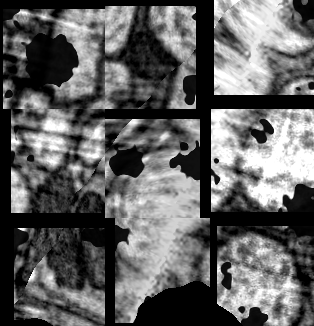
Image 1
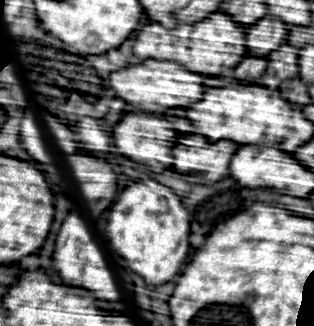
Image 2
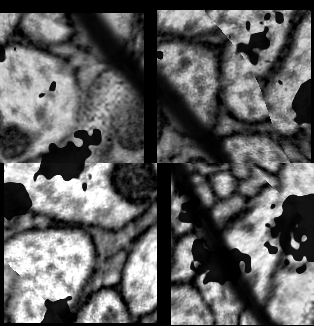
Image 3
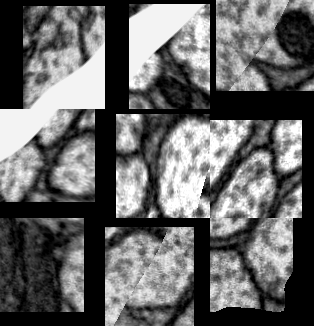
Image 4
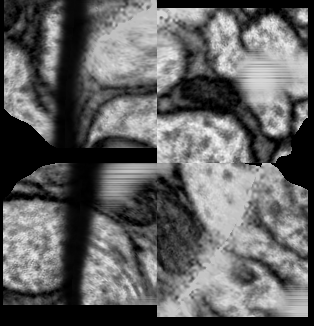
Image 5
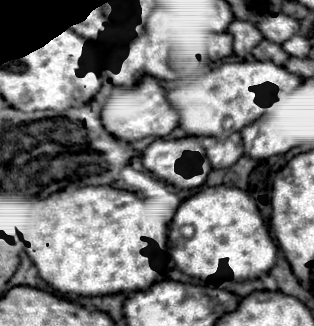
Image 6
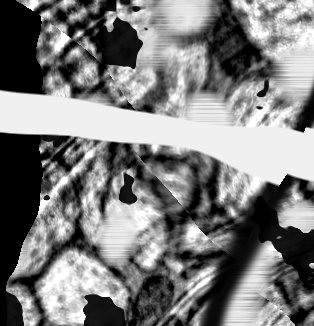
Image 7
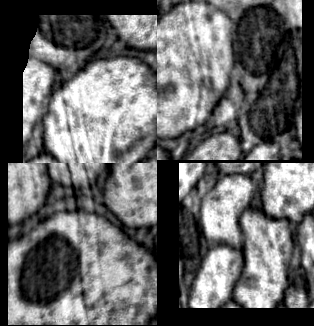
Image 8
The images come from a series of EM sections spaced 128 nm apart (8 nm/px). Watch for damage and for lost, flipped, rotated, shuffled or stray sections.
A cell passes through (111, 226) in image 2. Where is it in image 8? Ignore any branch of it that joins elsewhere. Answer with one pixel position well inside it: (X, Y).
(146, 186)

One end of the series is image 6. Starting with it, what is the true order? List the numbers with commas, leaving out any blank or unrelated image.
6, 4, 3, 2, 7, 1, 5, 8

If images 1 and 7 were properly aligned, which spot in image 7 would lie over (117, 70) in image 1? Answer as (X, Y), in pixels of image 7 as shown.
(197, 42)

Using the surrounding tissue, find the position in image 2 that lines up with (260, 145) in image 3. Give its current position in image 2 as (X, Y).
(33, 233)

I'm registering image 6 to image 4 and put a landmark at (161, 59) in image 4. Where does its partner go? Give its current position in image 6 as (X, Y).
(286, 147)

